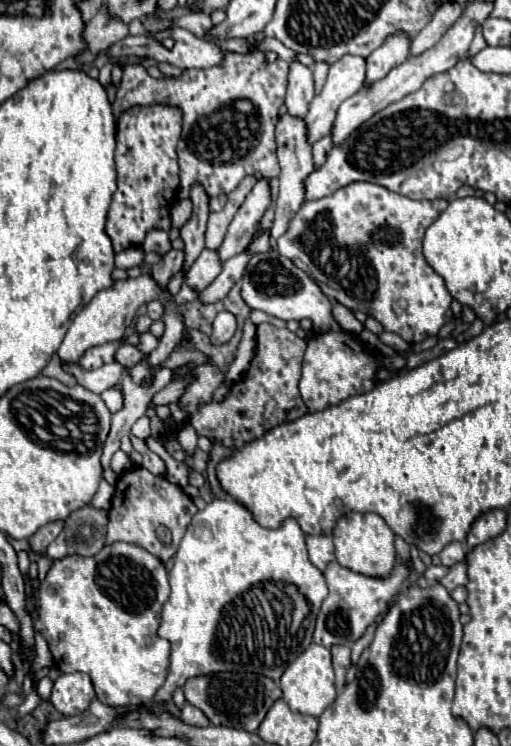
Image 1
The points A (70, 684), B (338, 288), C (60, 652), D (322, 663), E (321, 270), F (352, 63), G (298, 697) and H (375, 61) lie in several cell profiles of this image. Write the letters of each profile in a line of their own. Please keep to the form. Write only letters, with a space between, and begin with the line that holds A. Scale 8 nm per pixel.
A
B E
C
D G
F
H

